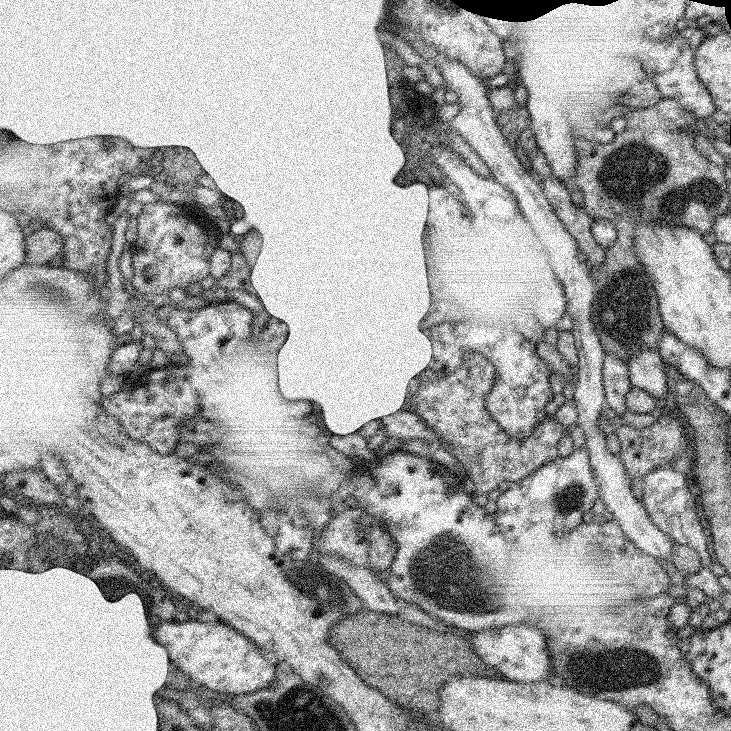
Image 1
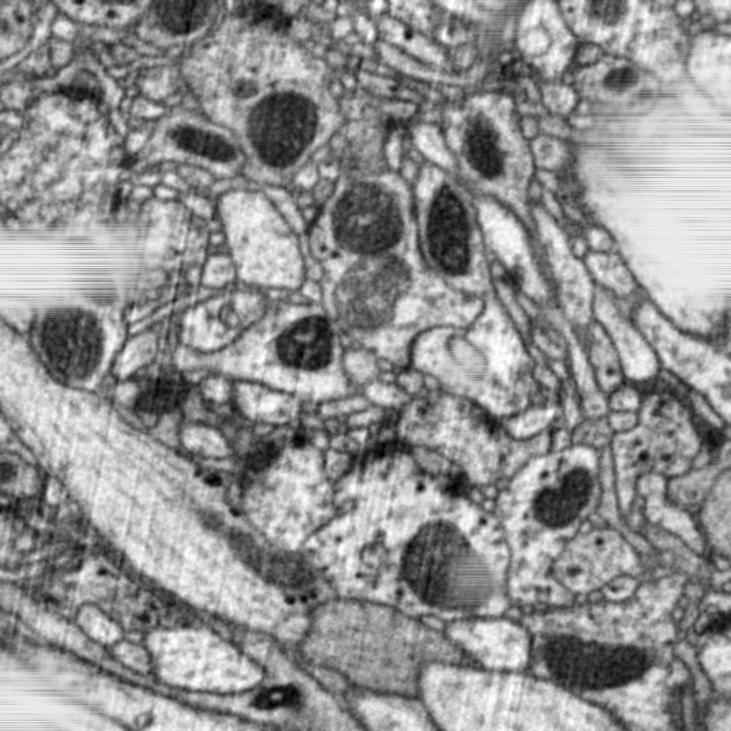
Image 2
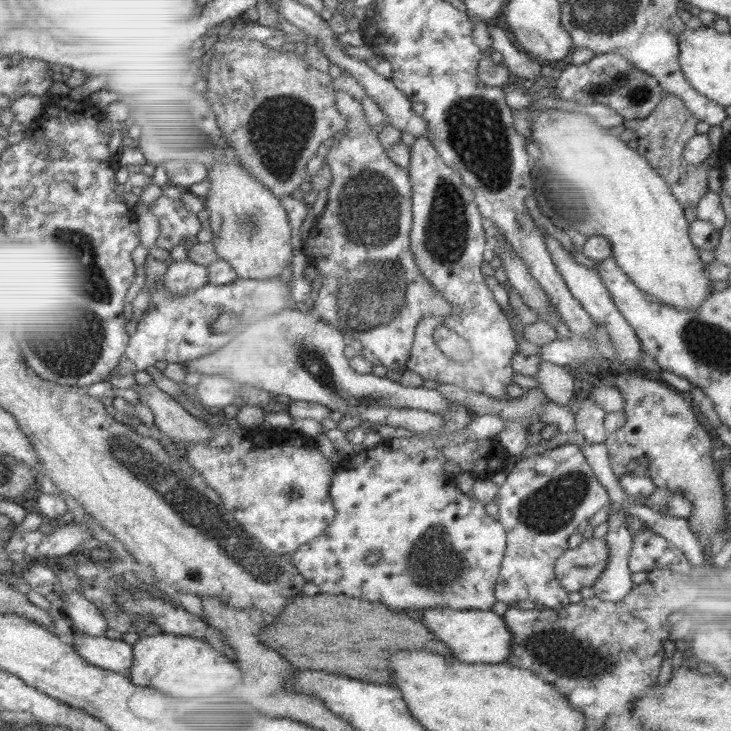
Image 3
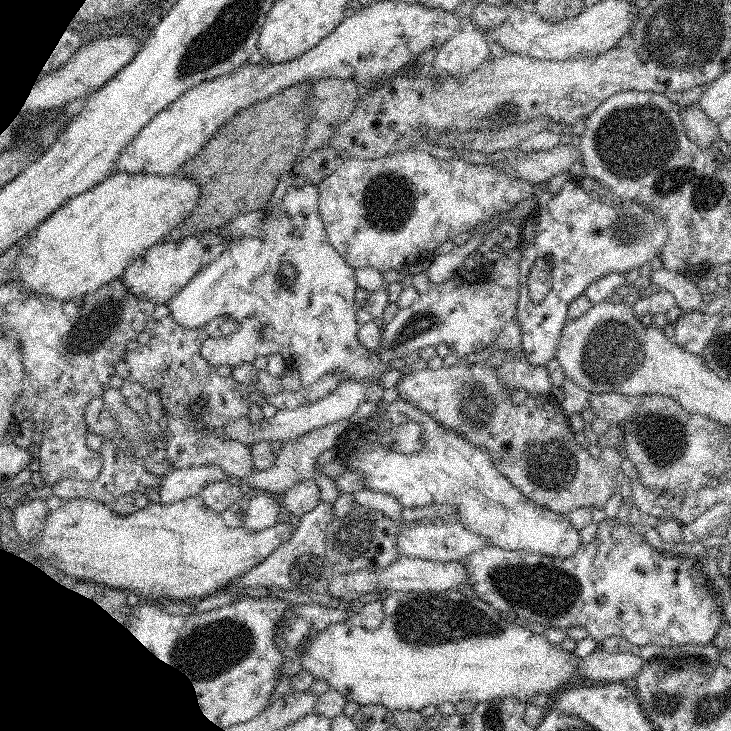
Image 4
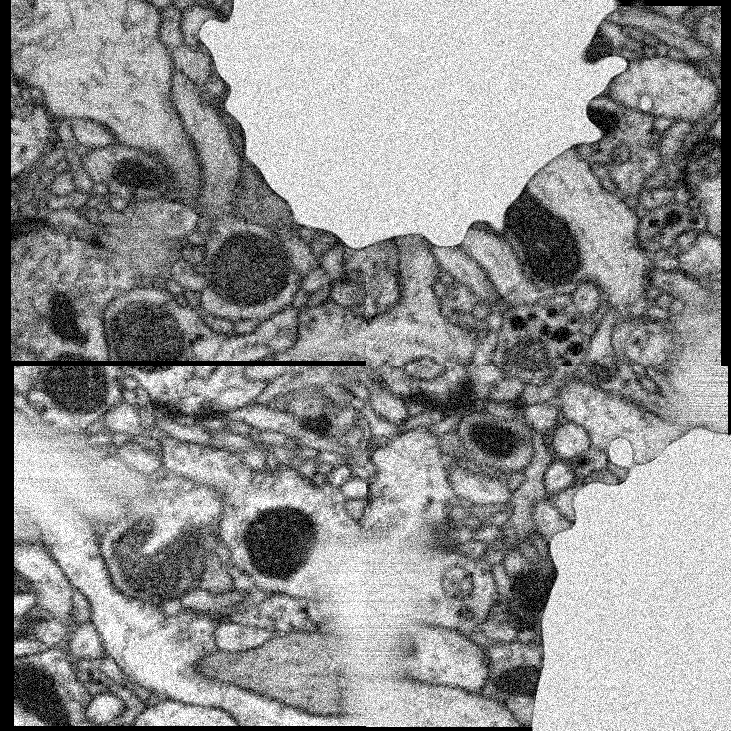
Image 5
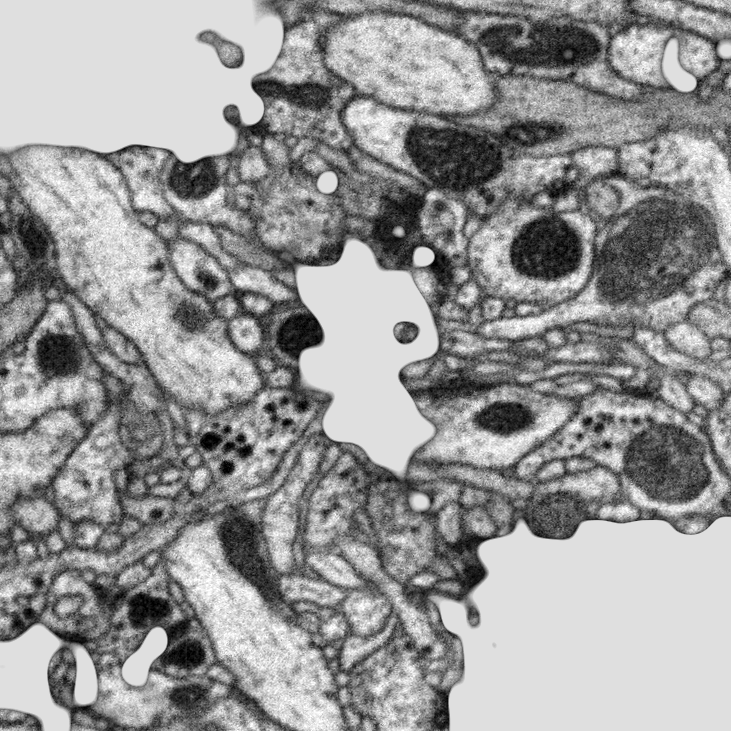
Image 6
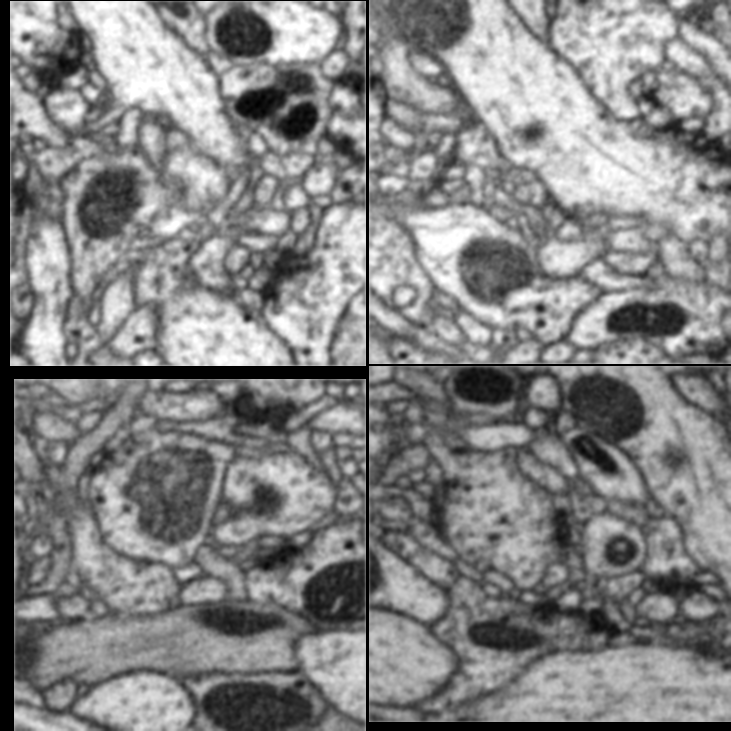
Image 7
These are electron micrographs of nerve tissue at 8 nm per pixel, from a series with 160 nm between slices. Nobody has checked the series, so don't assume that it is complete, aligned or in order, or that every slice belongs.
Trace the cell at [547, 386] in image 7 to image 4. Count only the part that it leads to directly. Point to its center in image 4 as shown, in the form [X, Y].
[265, 507]

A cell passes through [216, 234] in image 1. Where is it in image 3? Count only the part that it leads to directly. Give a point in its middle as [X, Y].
[179, 223]

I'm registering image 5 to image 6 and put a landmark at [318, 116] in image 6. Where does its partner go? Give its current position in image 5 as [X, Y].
[497, 661]

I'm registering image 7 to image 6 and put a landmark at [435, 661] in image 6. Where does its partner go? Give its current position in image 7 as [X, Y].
[728, 75]

